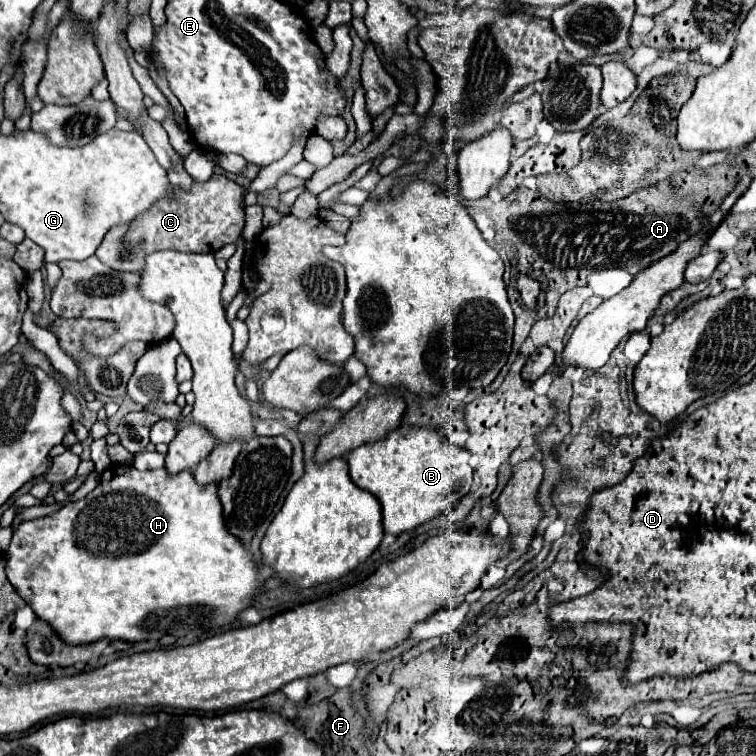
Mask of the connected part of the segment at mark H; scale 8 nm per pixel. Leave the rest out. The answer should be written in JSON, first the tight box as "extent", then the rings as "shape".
{"extent":[5,463,263,645],"shape":[[[113,463],[109,465],[109,469],[105,469],[105,473],[99,479],[99,485],[85,499],[67,503],[63,509],[59,509],[53,515],[23,521],[13,531],[13,539],[7,549],[5,571],[7,571],[9,583],[21,595],[21,599],[33,609],[33,613],[45,623],[49,623],[53,631],[61,639],[69,641],[71,645],[85,645],[89,641],[99,641],[103,637],[135,643],[135,641],[145,641],[145,639],[161,639],[163,635],[169,635],[169,633],[177,637],[185,637],[197,629],[205,629],[205,631],[223,629],[223,625],[233,623],[237,615],[251,605],[257,589],[263,583],[259,575],[259,567],[251,559],[251,551],[247,547],[241,547],[241,543],[237,543],[237,539],[233,539],[233,535],[225,531],[225,523],[221,519],[221,503],[217,499],[217,485],[197,487],[191,471],[183,471],[179,475],[169,477],[165,469],[137,471],[131,465],[119,465],[119,463]]]}

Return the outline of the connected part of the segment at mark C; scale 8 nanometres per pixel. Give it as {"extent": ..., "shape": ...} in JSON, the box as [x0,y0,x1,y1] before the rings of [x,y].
{"extent":[97,175,243,271],"shape":[[[213,175],[209,181],[195,181],[189,191],[169,189],[171,195],[153,205],[145,215],[139,215],[127,227],[113,227],[97,249],[101,263],[115,271],[135,271],[143,267],[145,255],[161,249],[175,249],[185,253],[213,253],[223,245],[237,243],[243,227],[243,187],[225,175]]]}

